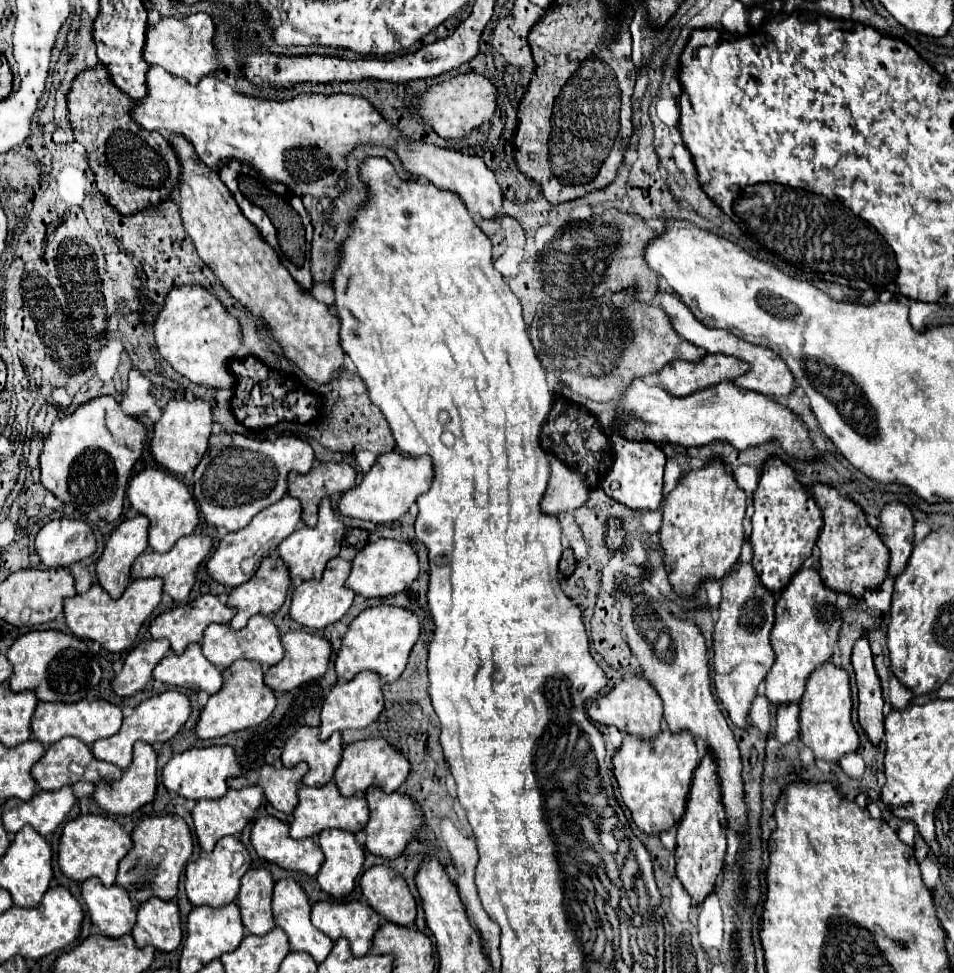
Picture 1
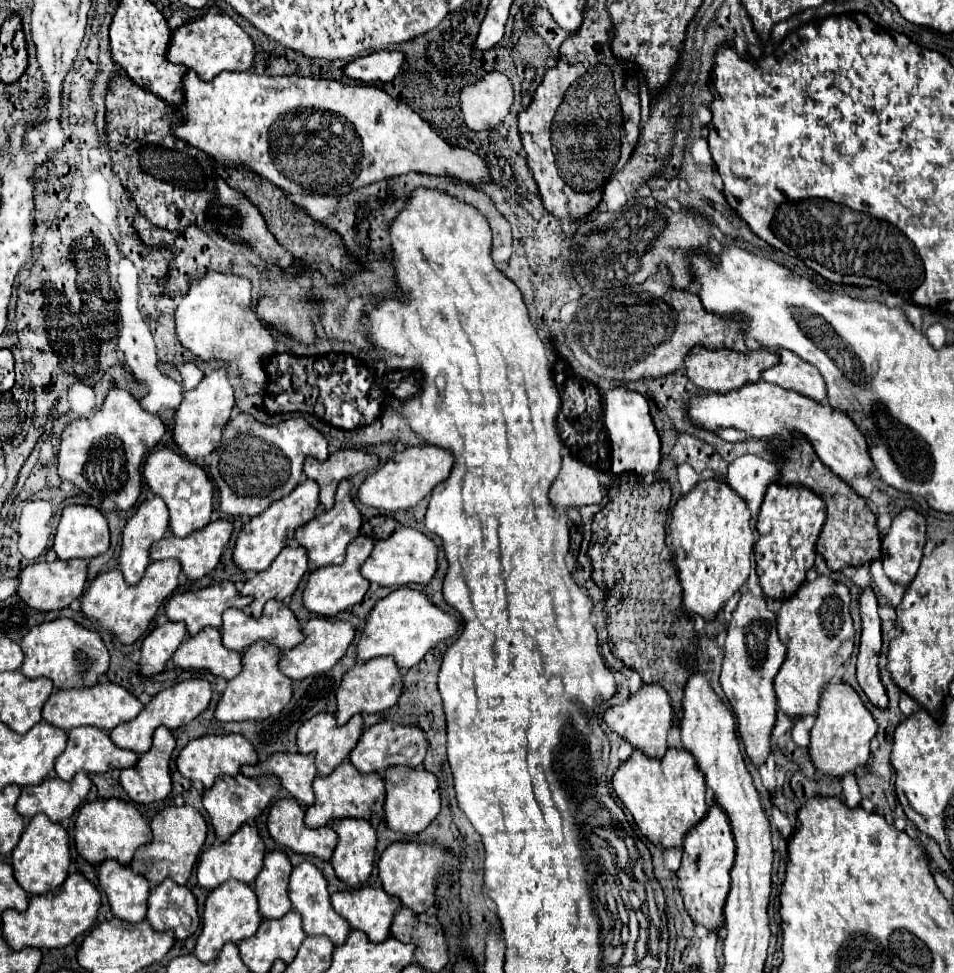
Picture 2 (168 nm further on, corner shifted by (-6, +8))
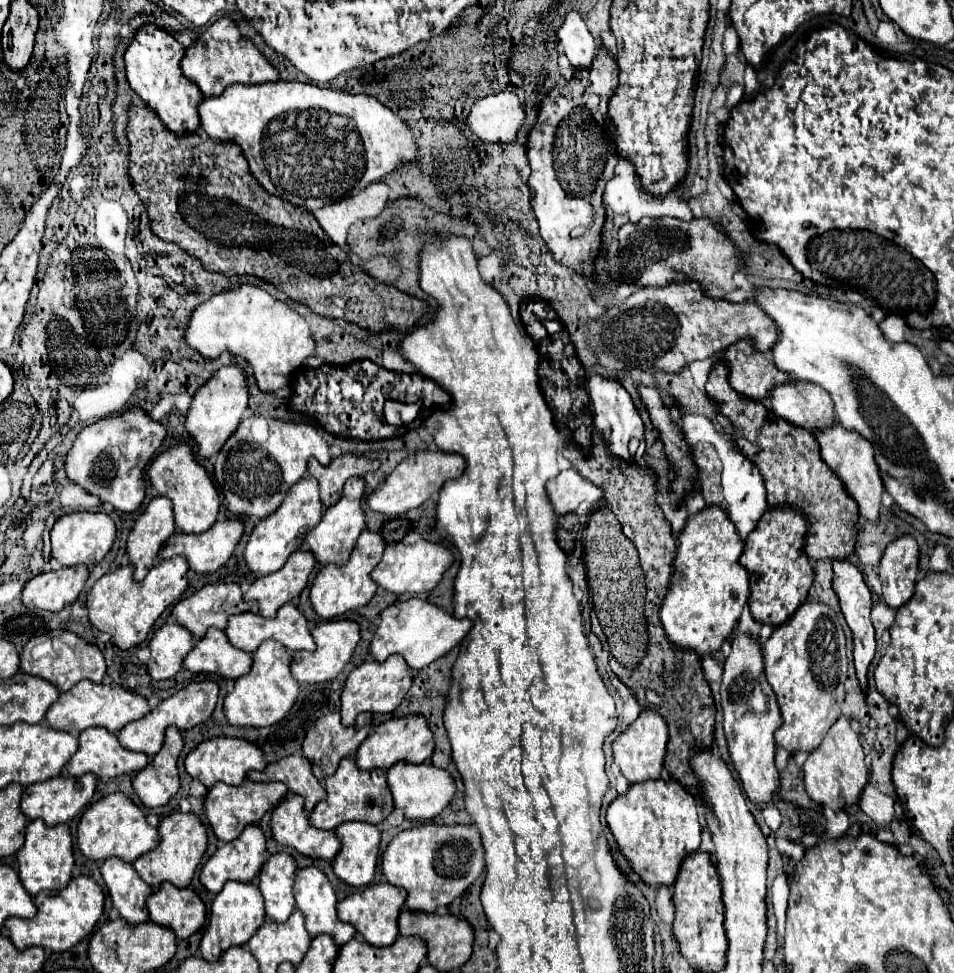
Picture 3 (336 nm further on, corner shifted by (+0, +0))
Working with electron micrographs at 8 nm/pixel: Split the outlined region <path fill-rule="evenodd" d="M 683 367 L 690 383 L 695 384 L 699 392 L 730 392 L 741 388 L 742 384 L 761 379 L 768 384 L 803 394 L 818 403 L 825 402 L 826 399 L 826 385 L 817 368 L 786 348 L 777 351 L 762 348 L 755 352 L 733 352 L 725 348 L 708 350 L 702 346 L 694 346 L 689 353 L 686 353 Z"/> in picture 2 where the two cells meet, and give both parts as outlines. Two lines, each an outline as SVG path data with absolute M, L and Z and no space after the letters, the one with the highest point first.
M694 346L686 353L683 367L690 383L695 384L699 392L725 393L741 388L742 384L757 381L761 372L772 368L779 361L776 351L769 349L758 349L754 351L733 352L725 348L720 350L708 350L702 346Z
M786 348L777 349L779 361L761 372L760 379L768 384L803 394L818 403L825 402L826 385L817 368Z

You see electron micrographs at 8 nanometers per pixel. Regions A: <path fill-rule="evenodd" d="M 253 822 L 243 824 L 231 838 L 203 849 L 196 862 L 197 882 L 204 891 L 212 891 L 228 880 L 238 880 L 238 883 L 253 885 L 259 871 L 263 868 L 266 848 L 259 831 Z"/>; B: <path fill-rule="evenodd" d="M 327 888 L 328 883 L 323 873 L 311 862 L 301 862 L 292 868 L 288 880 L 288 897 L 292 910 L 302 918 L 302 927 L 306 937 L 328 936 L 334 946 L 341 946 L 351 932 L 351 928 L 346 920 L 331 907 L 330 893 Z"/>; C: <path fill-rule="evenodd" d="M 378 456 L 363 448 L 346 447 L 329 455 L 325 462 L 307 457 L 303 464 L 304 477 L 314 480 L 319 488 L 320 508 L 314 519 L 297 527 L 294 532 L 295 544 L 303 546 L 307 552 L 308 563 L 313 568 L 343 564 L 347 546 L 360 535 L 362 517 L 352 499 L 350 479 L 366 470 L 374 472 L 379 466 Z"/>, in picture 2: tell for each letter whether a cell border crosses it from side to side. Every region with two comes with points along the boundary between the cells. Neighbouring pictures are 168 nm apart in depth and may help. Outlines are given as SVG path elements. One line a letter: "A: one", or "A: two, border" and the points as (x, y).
A: one
B: one
C: two, border (349, 479), (343, 479), (337, 485), (333, 496), (333, 504), (328, 509), (321, 510)

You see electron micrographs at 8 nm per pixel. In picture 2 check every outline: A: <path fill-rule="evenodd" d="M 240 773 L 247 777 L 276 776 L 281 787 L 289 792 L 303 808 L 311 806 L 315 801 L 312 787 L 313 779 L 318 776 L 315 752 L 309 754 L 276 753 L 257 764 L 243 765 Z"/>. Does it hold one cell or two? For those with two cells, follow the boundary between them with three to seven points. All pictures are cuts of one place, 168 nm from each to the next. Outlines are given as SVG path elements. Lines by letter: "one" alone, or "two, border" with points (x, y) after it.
A: one

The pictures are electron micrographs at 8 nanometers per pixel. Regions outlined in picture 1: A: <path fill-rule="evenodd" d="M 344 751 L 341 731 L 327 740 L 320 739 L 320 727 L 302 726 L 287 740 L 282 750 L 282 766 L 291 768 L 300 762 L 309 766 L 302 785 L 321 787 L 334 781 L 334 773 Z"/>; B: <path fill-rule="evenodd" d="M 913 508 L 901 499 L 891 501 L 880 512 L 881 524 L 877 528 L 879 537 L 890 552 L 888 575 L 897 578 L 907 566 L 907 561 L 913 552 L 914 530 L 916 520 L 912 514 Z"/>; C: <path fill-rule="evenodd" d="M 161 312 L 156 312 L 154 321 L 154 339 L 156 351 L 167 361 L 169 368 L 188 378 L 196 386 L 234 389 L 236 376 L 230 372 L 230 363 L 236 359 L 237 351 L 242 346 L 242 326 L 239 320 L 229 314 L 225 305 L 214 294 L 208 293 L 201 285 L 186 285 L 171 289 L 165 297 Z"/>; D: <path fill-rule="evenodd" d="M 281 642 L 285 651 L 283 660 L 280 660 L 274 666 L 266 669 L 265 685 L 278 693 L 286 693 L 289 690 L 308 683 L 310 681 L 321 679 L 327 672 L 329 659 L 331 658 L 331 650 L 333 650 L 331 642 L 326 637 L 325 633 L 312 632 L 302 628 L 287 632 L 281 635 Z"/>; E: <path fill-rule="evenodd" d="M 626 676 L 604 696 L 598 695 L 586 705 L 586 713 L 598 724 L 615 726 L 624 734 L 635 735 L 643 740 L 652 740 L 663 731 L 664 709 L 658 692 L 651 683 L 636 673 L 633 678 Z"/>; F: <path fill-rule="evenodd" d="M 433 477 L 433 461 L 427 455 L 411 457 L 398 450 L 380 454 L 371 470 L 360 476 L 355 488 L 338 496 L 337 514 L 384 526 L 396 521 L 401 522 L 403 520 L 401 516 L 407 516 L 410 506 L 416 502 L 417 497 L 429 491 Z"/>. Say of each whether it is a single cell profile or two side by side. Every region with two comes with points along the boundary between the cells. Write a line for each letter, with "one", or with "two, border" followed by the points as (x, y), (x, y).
A: one
B: one
C: one
D: one
E: one
F: one

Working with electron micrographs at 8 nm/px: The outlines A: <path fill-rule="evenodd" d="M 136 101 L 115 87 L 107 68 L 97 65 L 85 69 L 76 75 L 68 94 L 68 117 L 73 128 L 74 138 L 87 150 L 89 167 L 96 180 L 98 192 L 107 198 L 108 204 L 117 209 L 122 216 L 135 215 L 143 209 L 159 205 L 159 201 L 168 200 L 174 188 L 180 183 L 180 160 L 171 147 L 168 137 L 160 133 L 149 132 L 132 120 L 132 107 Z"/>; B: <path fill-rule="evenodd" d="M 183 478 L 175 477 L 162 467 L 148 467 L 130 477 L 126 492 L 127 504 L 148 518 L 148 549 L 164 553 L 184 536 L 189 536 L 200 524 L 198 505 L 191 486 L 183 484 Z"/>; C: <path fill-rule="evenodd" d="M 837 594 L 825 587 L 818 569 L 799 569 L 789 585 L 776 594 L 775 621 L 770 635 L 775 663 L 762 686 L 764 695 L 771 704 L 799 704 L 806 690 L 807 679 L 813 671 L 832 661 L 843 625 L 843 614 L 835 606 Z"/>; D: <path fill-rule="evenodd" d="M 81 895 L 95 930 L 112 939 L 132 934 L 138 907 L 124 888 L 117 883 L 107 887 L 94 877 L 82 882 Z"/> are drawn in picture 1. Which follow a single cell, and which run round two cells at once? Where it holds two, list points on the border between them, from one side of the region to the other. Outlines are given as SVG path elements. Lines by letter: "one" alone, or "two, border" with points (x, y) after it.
A: one
B: one
C: one
D: one

